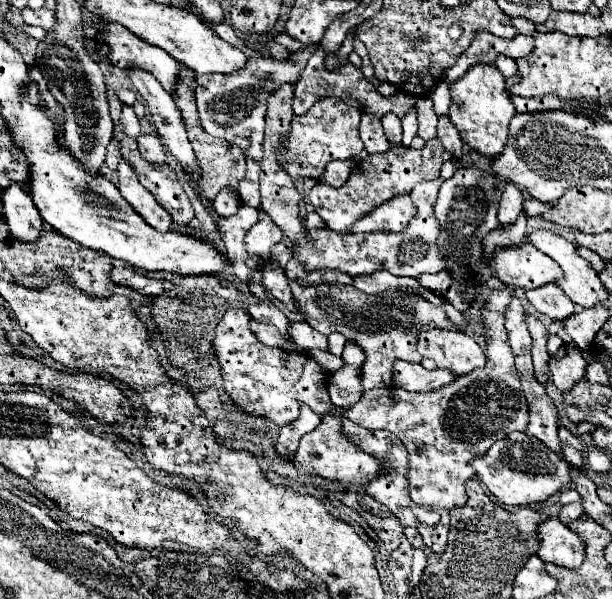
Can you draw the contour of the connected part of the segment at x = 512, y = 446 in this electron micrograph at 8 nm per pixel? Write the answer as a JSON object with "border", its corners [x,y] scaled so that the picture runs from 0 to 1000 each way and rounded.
{"border":[[[837,721],[837,738],[814,735],[810,741],[804,741],[804,748],[791,761],[771,768],[771,781],[801,818],[801,825],[827,845],[889,838],[935,798],[931,781],[922,775],[922,768],[915,768],[899,748],[882,741],[882,735],[856,721]]]}

